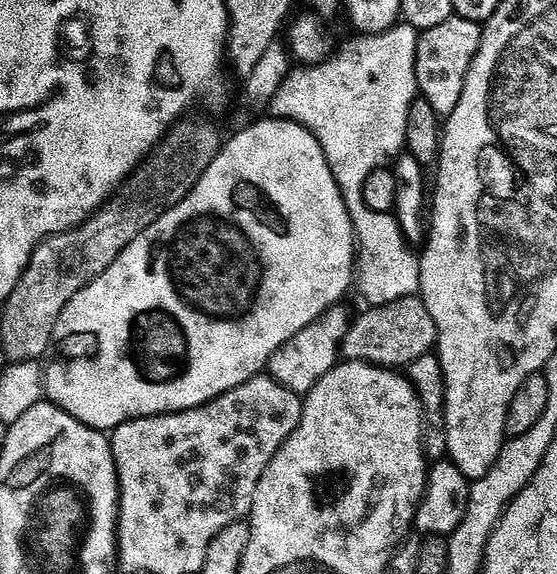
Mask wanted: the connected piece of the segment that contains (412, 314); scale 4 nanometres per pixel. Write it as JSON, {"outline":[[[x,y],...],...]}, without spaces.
{"outline":[[[421,297],[405,298],[387,306],[365,311],[350,323],[346,339],[342,341],[341,357],[351,362],[367,362],[369,366],[408,368],[412,360],[431,353],[438,341],[438,329]]]}

